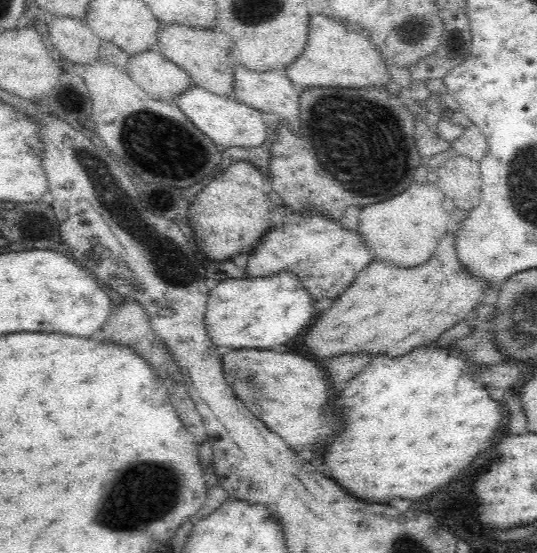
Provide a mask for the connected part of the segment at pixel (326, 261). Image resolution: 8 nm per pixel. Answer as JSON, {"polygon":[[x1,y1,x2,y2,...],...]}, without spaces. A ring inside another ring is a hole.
{"polygon":[[281,205,271,211,271,219,279,223,279,227,271,227,259,245,247,255,249,263,246,269,249,277,265,277,277,271,291,271,301,279,309,295,321,301,335,299,339,293,343,293,355,279,355,273,359,273,375,259,357,231,349,231,341,223,321,217,321,214,309,212,297,215]]}

